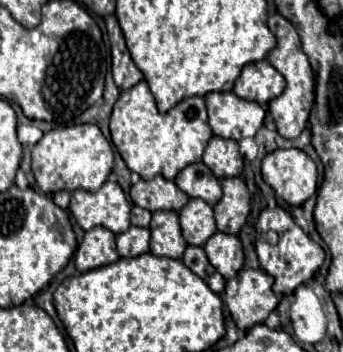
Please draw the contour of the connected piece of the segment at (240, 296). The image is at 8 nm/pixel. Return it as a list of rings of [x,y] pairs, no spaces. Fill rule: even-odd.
[[[242,268],[226,282],[224,302],[240,330],[262,324],[278,306],[278,296],[272,292],[274,278],[264,270]]]

